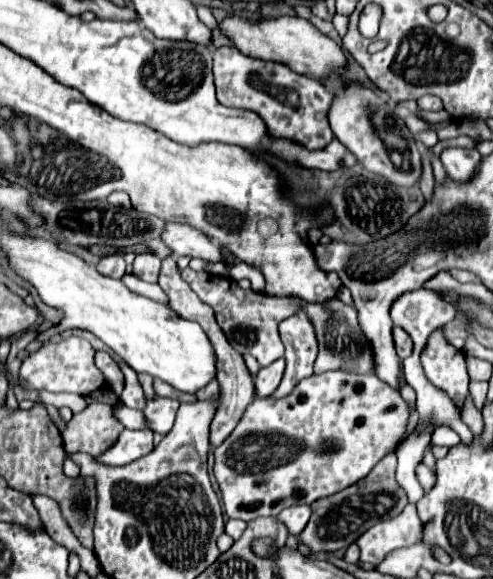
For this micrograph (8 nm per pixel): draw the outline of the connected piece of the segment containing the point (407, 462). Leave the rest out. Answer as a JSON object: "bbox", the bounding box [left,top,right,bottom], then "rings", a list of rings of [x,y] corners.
{"bbox":[396,433,432,503],"rings":[[[410,433],[410,437],[396,451],[396,455],[398,455],[396,479],[406,489],[410,503],[418,503],[418,499],[422,499],[422,495],[424,495],[424,489],[422,489],[420,481],[416,479],[414,469],[422,461],[422,455],[424,455],[426,445],[430,443],[430,437],[432,437],[432,433],[430,435],[420,435],[420,437]]]}

